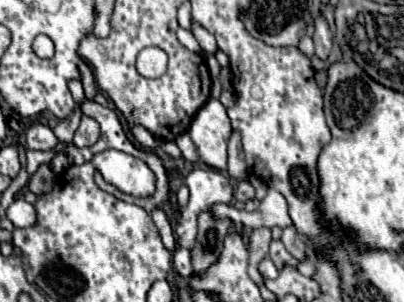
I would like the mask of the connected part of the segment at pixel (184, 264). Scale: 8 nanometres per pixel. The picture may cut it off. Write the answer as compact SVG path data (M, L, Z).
M176 248L174 250L174 270L182 276L190 276L192 274L192 262L190 262L190 252L186 248Z

